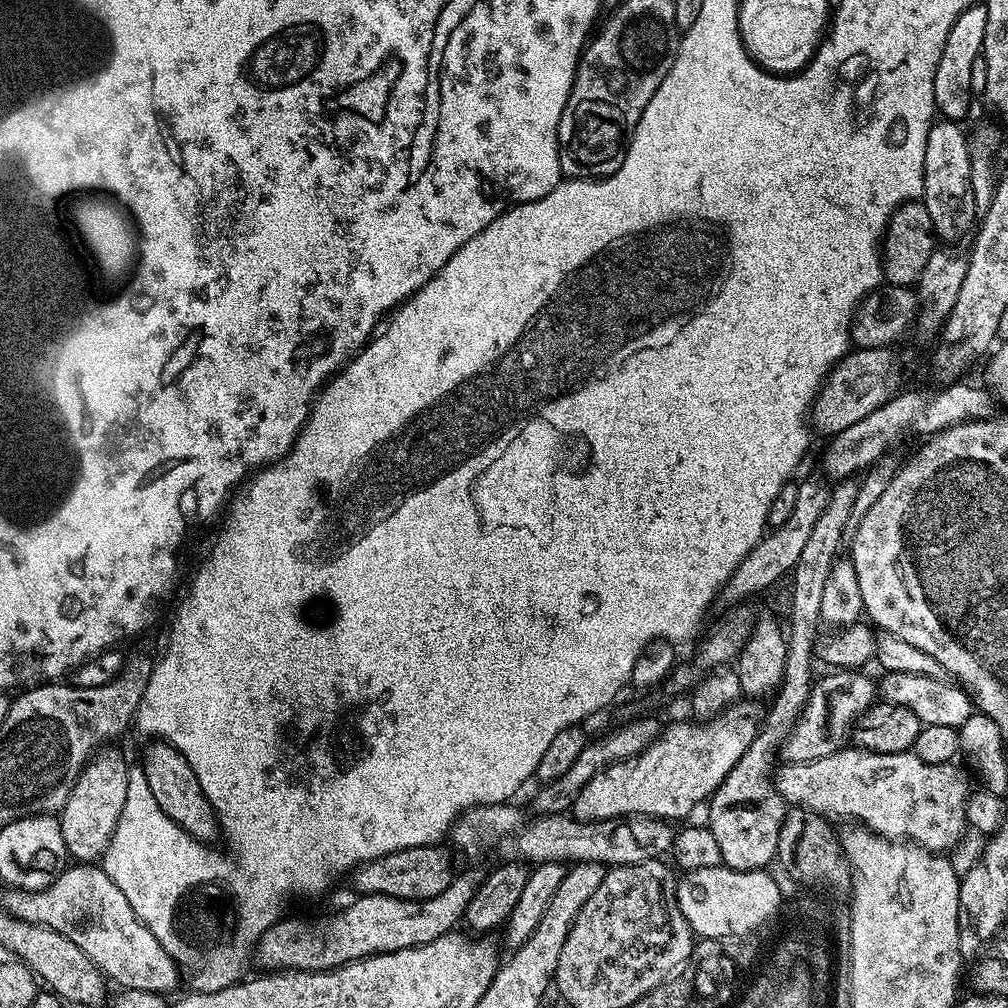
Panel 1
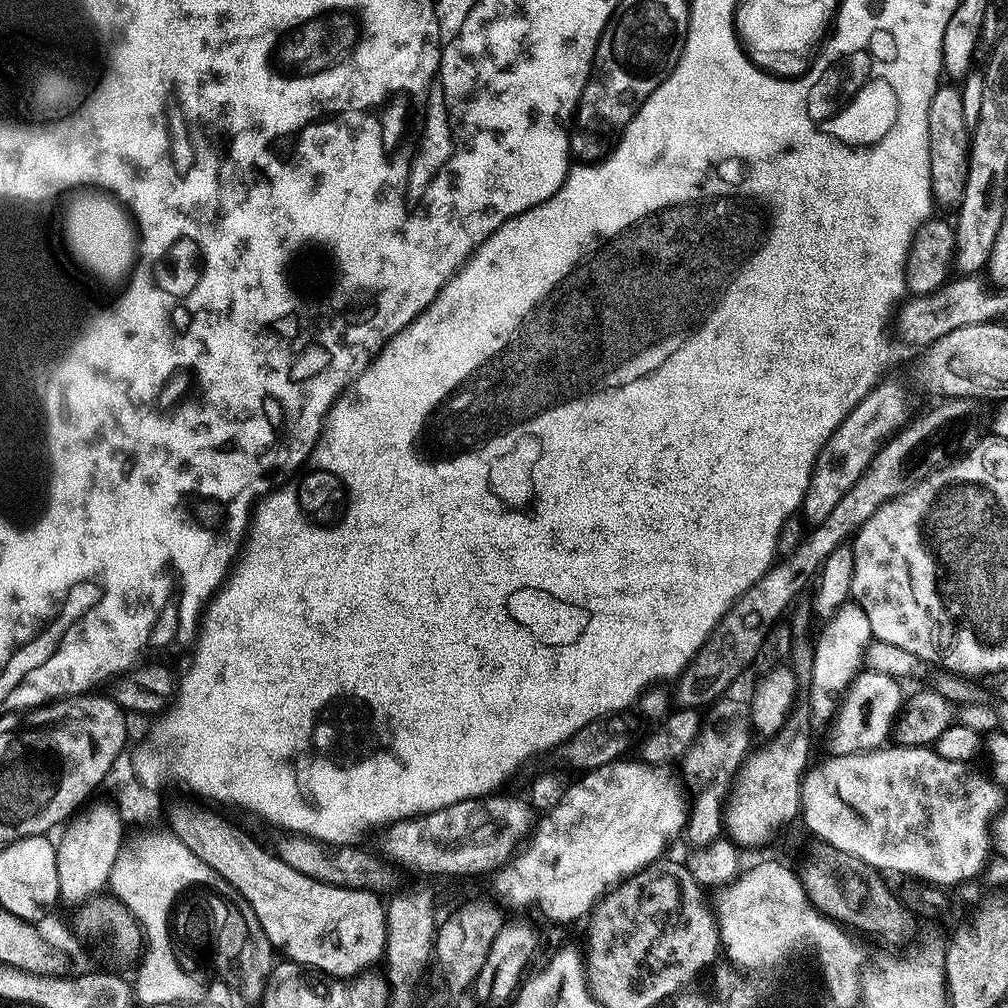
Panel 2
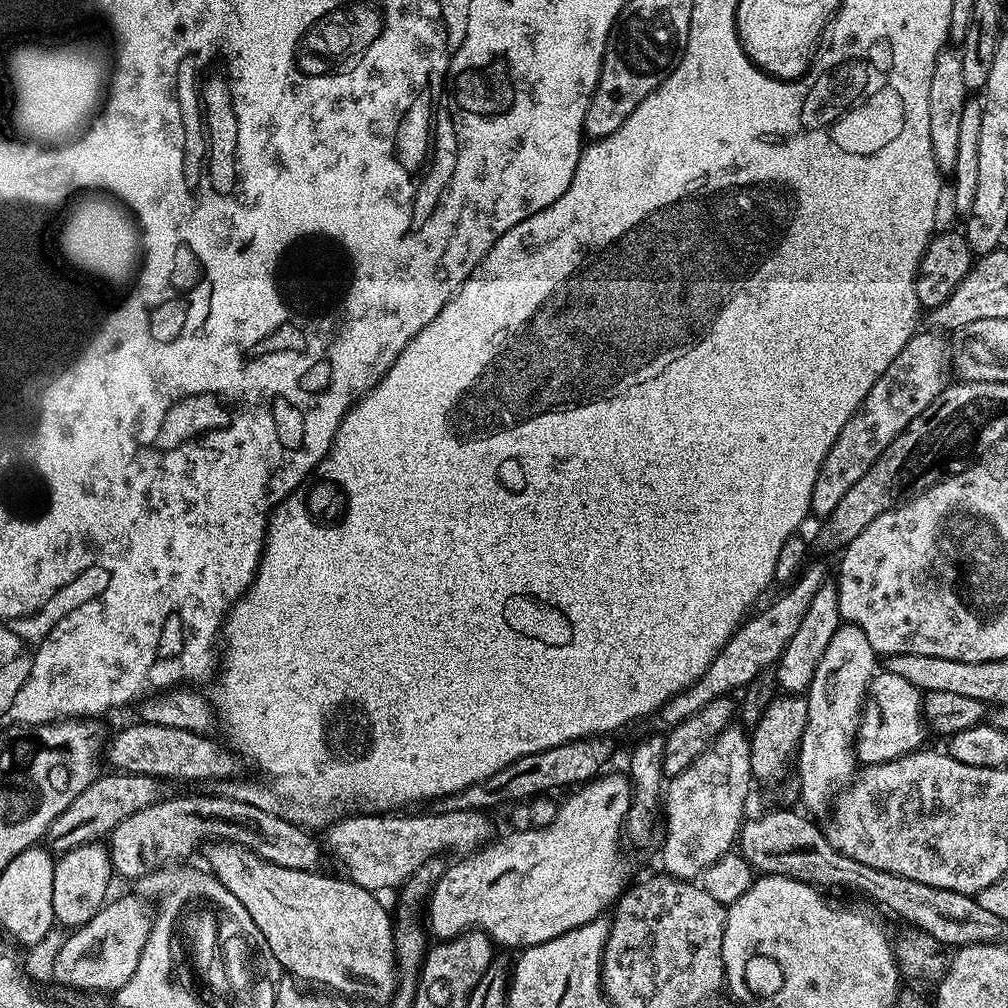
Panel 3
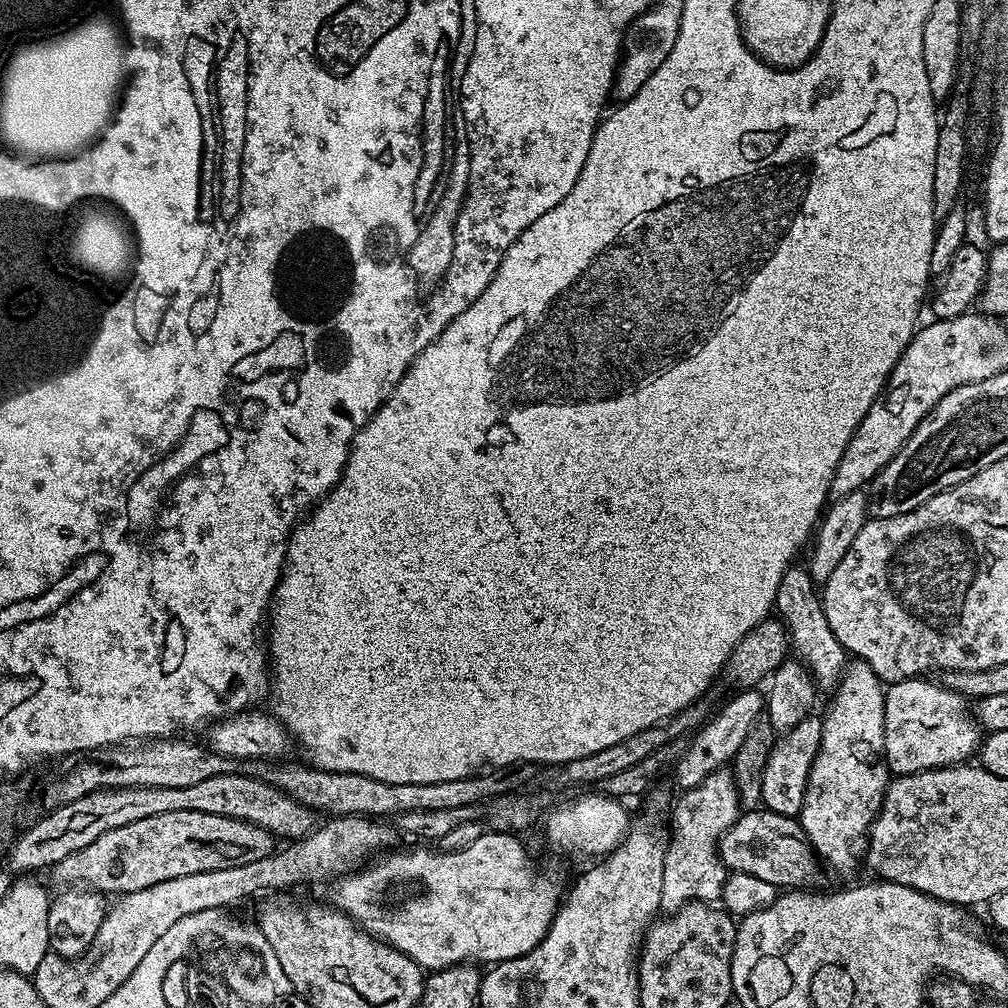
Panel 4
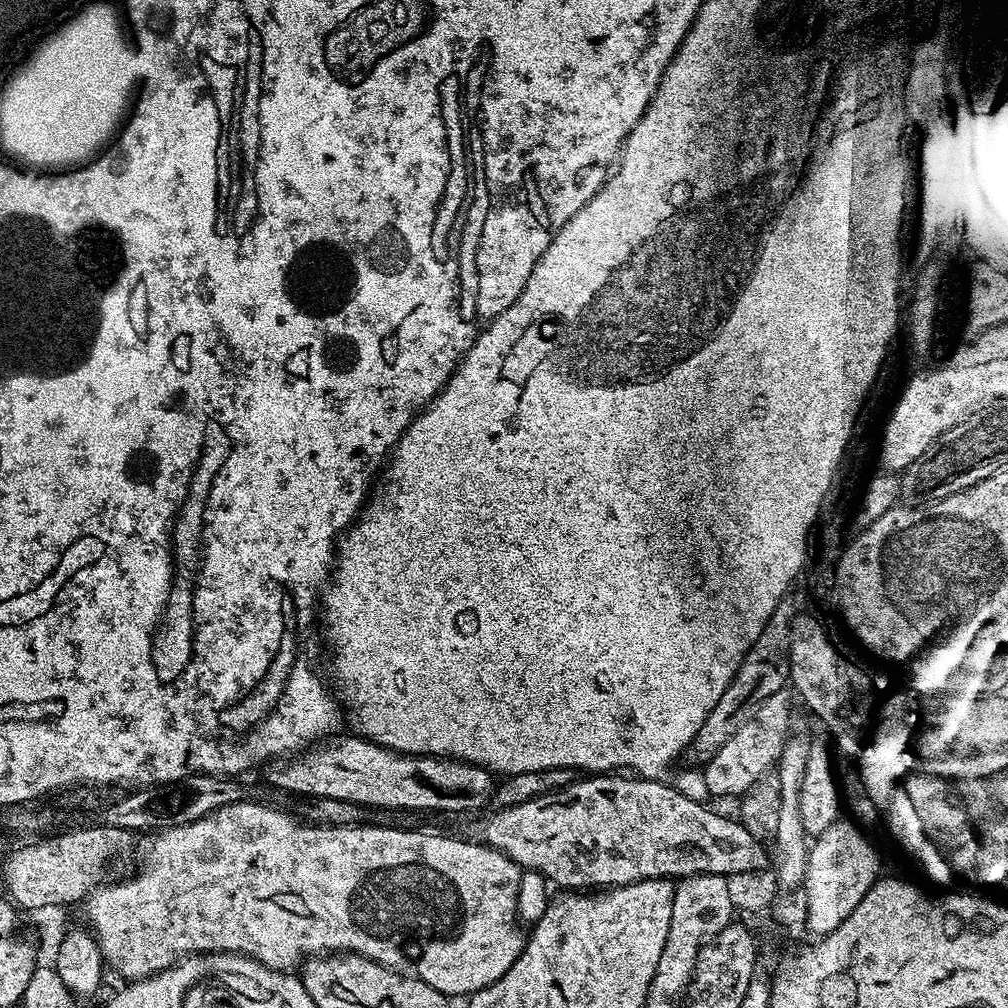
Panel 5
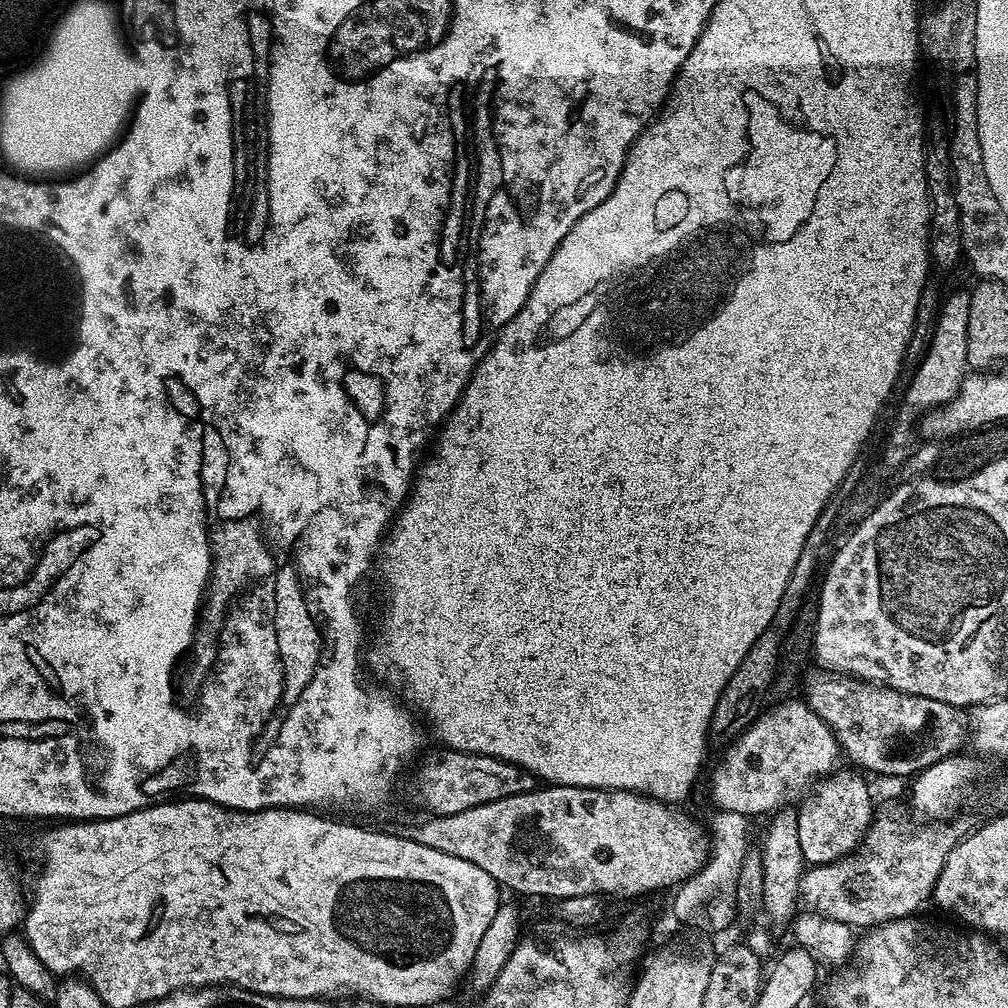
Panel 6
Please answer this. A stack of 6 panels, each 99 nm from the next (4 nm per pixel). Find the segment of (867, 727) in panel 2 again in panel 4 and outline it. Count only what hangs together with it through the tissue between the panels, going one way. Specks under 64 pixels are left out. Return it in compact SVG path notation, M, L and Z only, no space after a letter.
M928 679L889 683L884 694L885 746L882 756L896 776L971 761L980 747L982 732L970 711L969 701L935 679Z

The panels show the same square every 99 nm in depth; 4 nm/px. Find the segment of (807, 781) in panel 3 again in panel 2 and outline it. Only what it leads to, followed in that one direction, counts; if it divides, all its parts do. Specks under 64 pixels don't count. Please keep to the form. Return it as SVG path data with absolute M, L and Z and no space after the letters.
M853 600L845 601L833 616L825 621L825 624L813 645L812 675L808 682L810 683L809 708L813 719L823 724L833 717L838 702L837 696L844 692L850 681L861 671L864 647L873 639L872 627L866 612Z

